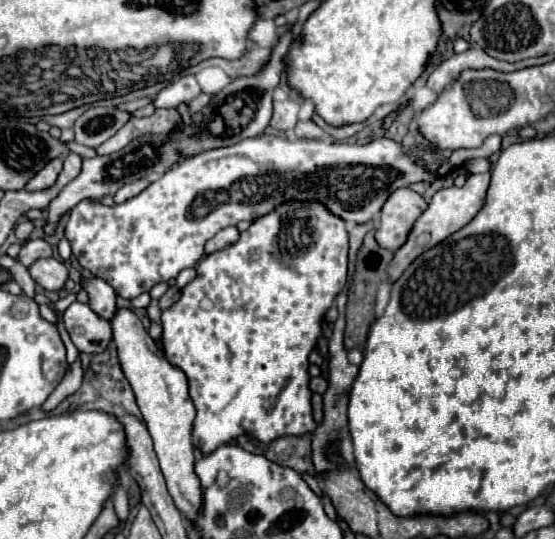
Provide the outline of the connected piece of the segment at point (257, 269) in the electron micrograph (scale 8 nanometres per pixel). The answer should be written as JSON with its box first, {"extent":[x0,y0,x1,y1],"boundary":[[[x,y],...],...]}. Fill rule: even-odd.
{"extent":[161,203,347,455],"boundary":[[[283,203],[275,211],[255,219],[237,243],[205,255],[197,265],[197,277],[181,291],[179,301],[161,313],[165,357],[189,379],[189,395],[197,409],[193,445],[201,455],[213,453],[213,449],[243,433],[251,433],[259,441],[269,443],[283,435],[303,435],[315,429],[307,357],[321,337],[323,315],[345,285],[347,249],[345,223],[331,215],[321,203]],[[289,217],[305,217],[313,233],[313,242],[305,253],[305,261],[301,261],[301,269],[285,267],[273,257],[273,253],[277,253],[277,231],[281,231],[281,225],[285,225]]]}

